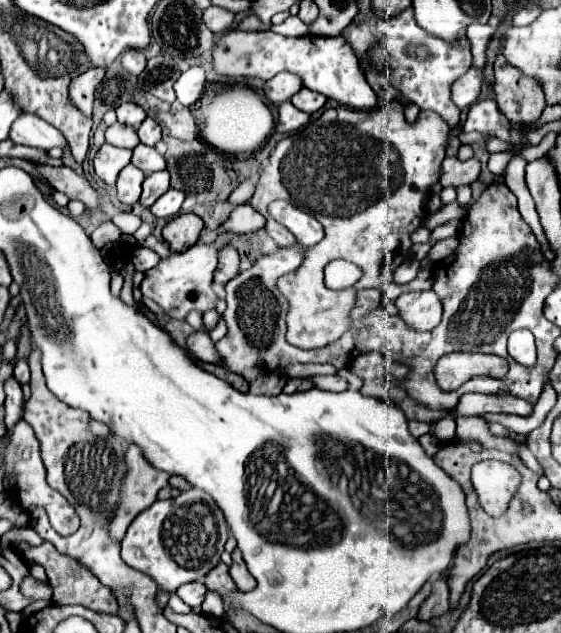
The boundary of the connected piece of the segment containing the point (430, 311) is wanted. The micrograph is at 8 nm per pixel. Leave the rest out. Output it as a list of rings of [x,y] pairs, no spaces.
[[[434,291],[402,293],[396,299],[396,307],[402,319],[418,331],[430,331],[442,319],[442,301]]]

